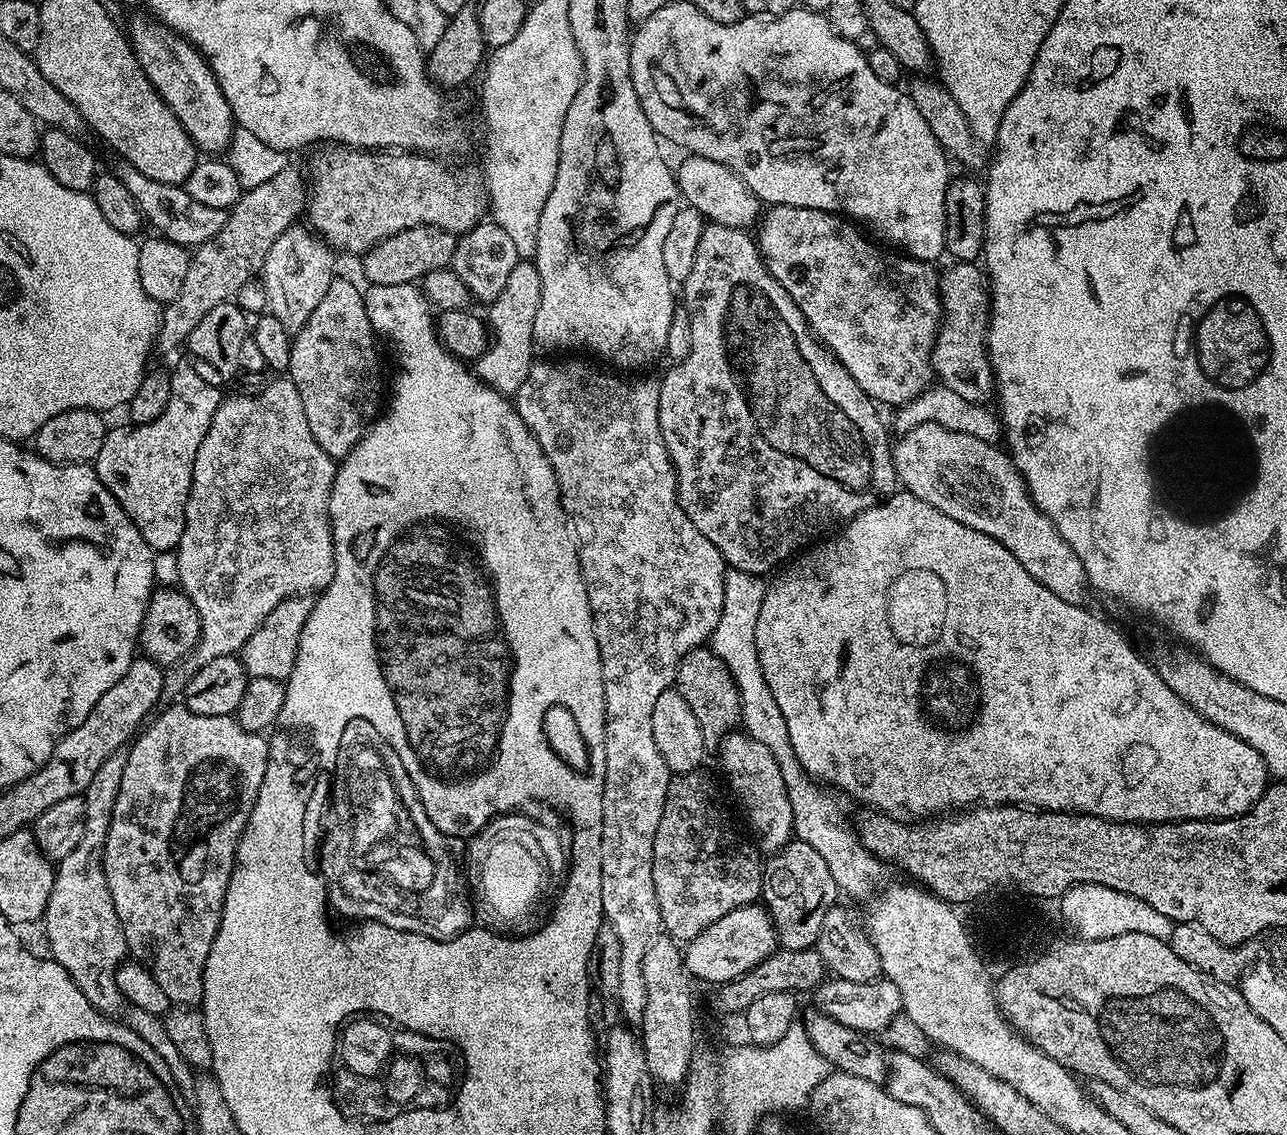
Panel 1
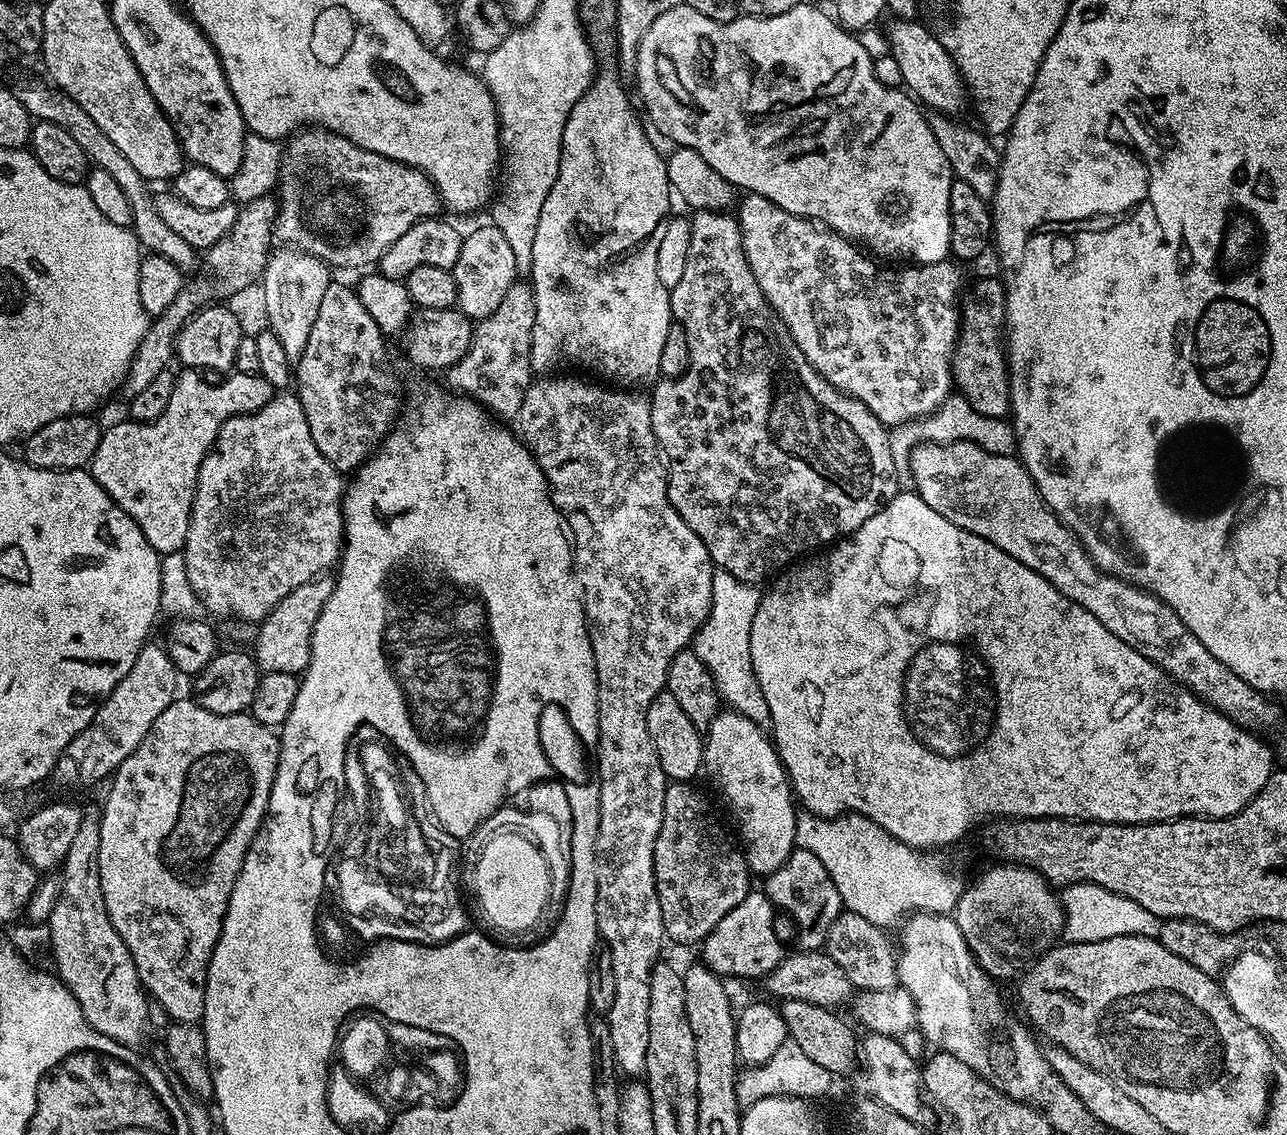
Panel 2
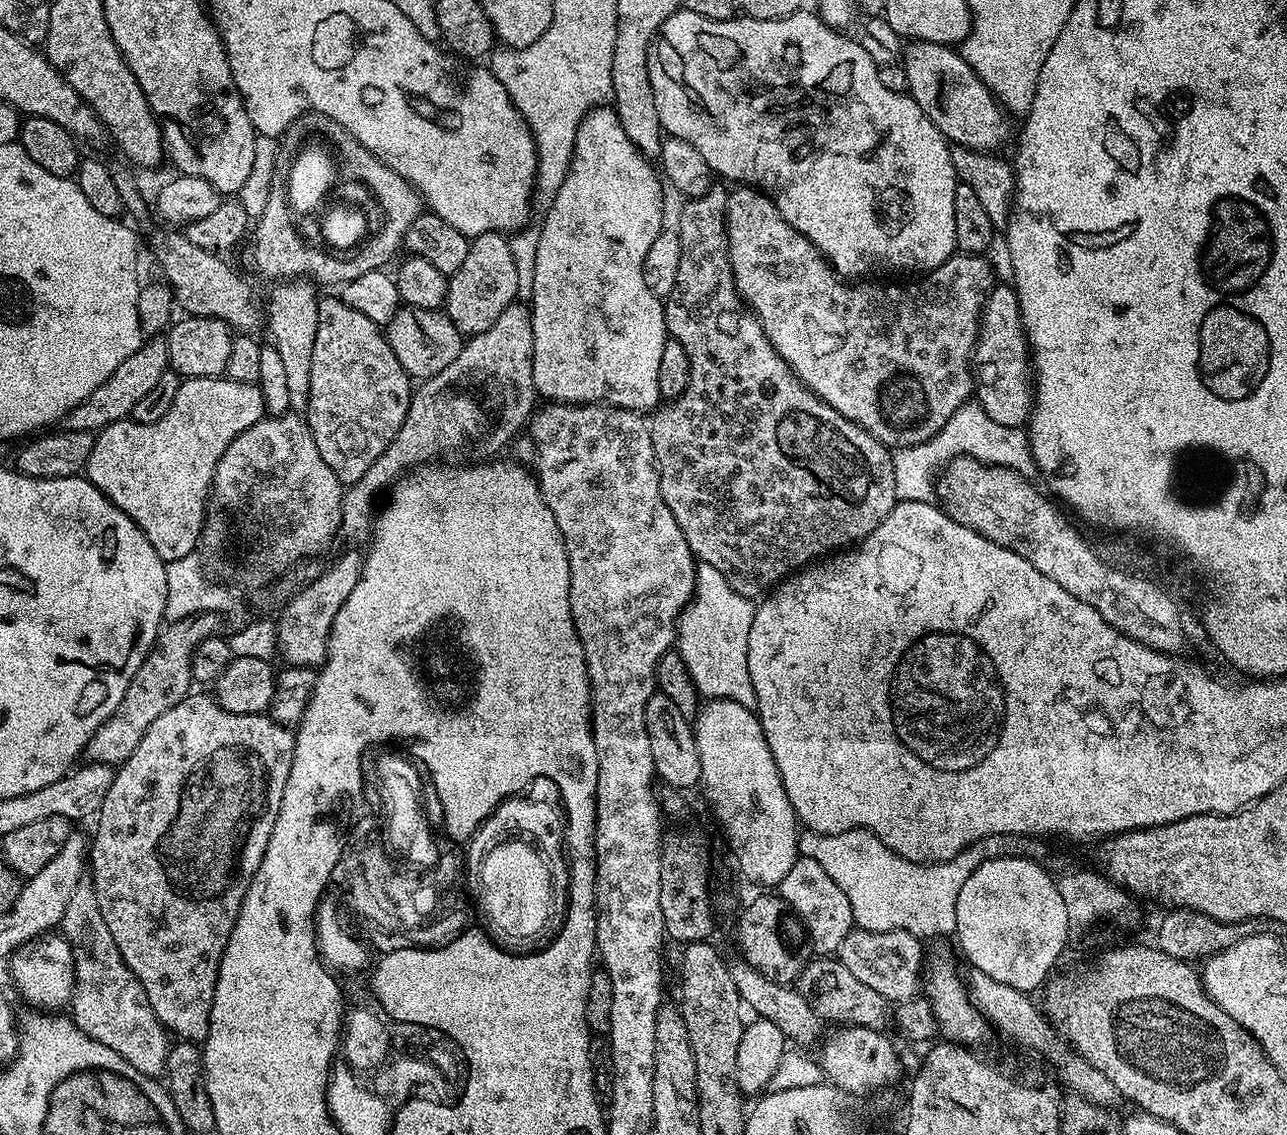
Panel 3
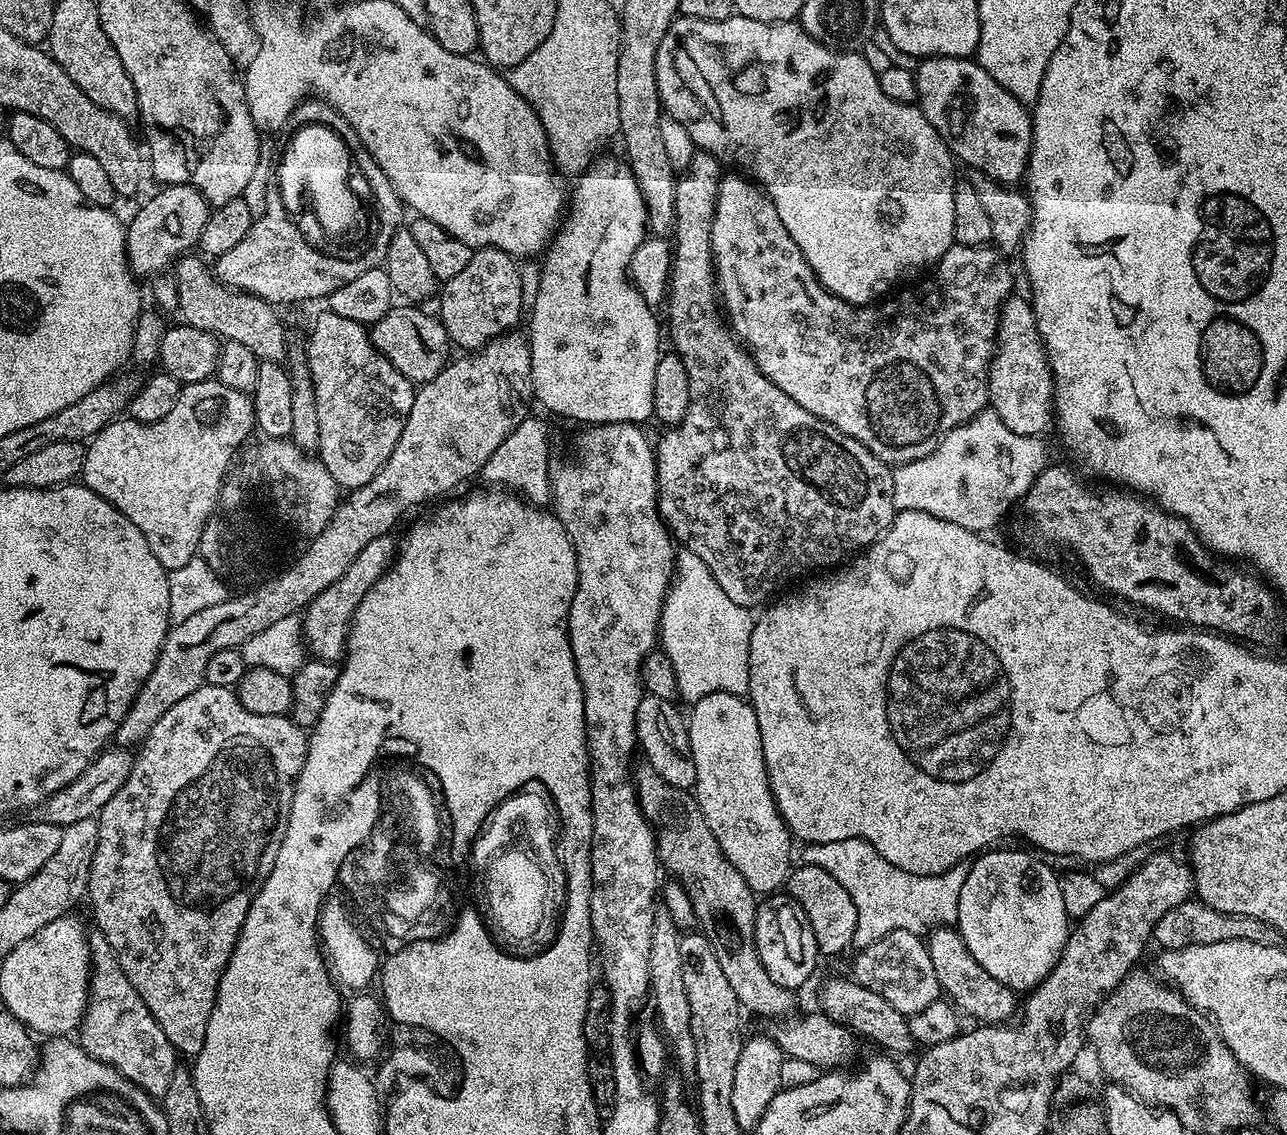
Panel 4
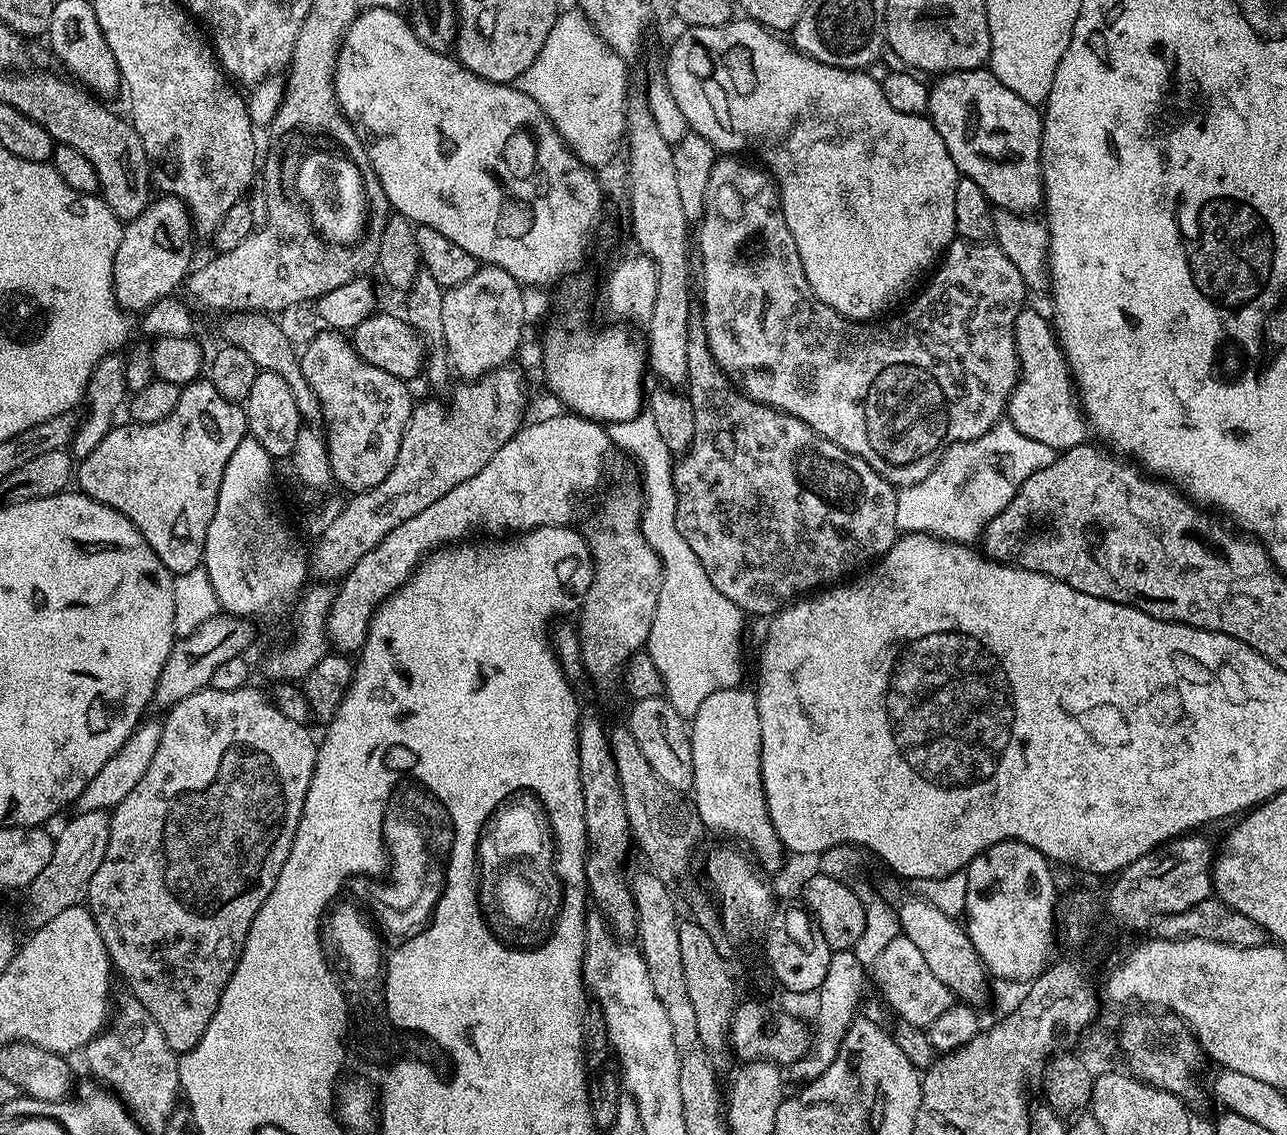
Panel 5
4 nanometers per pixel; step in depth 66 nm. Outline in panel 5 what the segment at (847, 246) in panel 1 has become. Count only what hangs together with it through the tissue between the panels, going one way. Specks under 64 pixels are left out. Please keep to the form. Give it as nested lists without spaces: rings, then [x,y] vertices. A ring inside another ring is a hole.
[[[720,158],[712,167],[704,199],[704,213],[698,221],[700,229],[697,232],[695,229],[694,232],[694,248],[695,251],[696,248],[700,251],[700,292],[704,295],[702,334],[708,340],[708,350],[716,359],[716,365],[732,378],[736,378],[740,372],[741,380],[738,380],[738,384],[744,395],[749,400],[767,404],[769,408],[777,408],[779,412],[806,422],[806,426],[813,428],[822,439],[842,446],[842,450],[862,458],[878,475],[894,486],[917,484],[934,470],[934,466],[944,455],[945,448],[978,438],[1001,423],[1010,394],[1016,388],[1016,381],[1020,379],[1020,359],[1016,353],[1014,326],[1018,314],[1026,306],[1026,285],[1022,274],[1018,274],[1018,269],[1014,267],[1014,262],[1010,262],[1010,258],[1002,254],[1000,247],[994,242],[975,244],[969,240],[953,239],[938,267],[931,273],[932,281],[925,286],[924,293],[905,310],[904,316],[890,321],[889,324],[848,320],[826,306],[826,302],[819,300],[814,290],[810,290],[810,282],[806,282],[806,270],[802,270],[802,258],[798,258],[798,246],[794,246],[790,226],[786,226],[786,218],[780,213],[780,201],[771,175],[755,163],[743,164],[740,160],[743,159]]]

